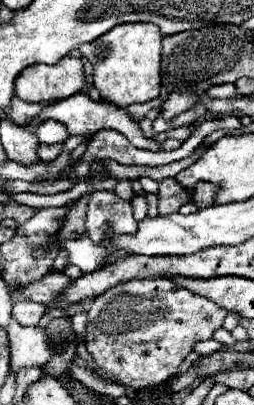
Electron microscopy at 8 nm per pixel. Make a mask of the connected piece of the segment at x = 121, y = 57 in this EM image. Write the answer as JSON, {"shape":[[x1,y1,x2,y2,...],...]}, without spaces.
{"shape":[[127,23,117,25,93,43,79,47,81,55,93,65,93,87,101,97,117,107,133,103,147,103,161,91,161,41,163,35,157,25]]}

